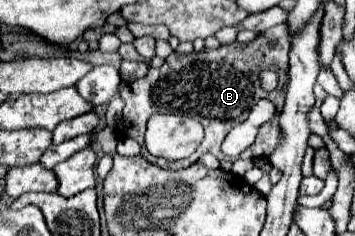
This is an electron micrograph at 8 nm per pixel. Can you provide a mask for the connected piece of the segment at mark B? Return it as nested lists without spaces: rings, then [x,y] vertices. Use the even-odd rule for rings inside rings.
[[[276,25],[248,43],[234,41],[230,45],[222,45],[218,49],[202,49],[198,53],[196,51],[172,53],[166,57],[160,69],[150,69],[146,77],[120,87],[124,111],[118,123],[118,133],[120,137],[136,139],[142,145],[146,133],[146,121],[152,113],[162,111],[162,113],[186,115],[202,123],[206,131],[204,141],[194,151],[194,155],[186,159],[186,165],[196,163],[202,153],[212,153],[220,161],[224,161],[226,155],[220,151],[222,139],[230,133],[232,127],[236,127],[248,117],[252,105],[258,99],[268,97],[270,101],[276,103],[278,111],[282,111],[286,99],[284,85],[288,83],[288,51],[290,51],[288,27]],[[260,71],[276,71],[280,75],[280,85],[270,93],[264,91],[260,87]]]

